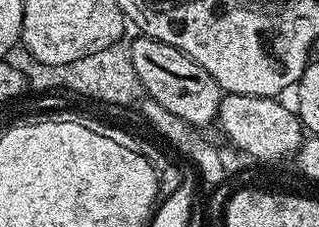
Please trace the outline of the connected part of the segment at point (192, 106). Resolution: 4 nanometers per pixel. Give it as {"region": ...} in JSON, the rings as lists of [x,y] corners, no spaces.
{"region":[[[138,37],[129,44],[129,53],[136,77],[141,83],[141,90],[149,98],[156,100],[168,113],[180,117],[189,123],[191,128],[206,127],[218,118],[220,101],[224,92],[192,57],[180,53],[172,45],[164,45],[164,41],[156,41],[145,37]]]}

